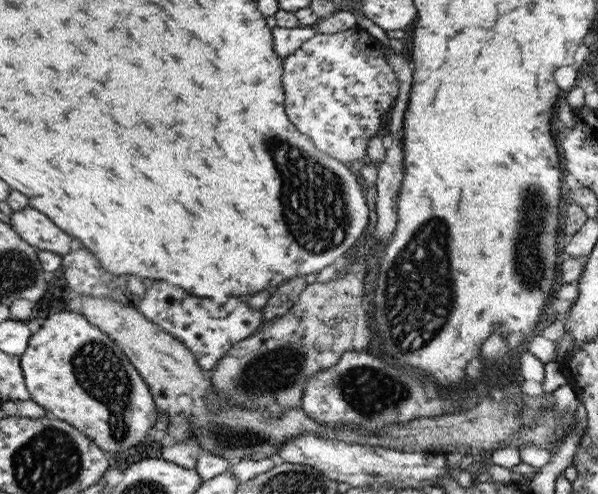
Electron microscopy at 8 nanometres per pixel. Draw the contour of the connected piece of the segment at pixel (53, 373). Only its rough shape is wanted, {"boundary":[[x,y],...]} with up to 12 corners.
{"boundary":[[81,312],[19,357],[31,399],[105,452],[145,441],[149,386]]}

